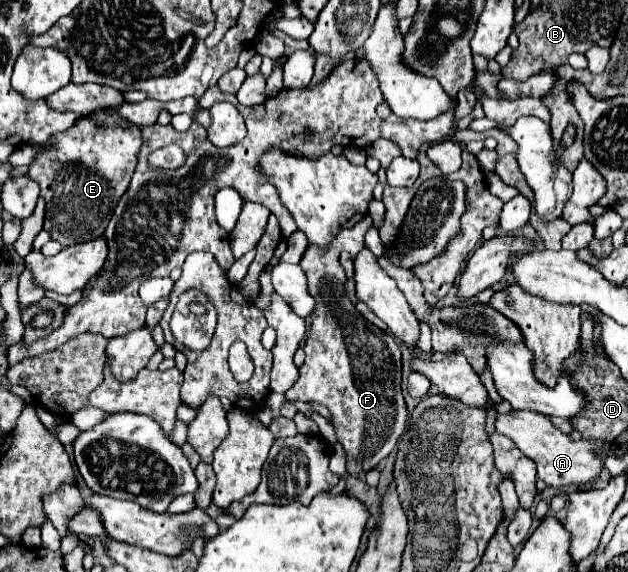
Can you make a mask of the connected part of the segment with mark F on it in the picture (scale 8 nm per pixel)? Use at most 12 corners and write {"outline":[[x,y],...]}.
{"outline":[[371,218],[309,246],[315,308],[287,400],[329,408],[347,474],[405,430],[401,350],[345,296],[339,254]]}

